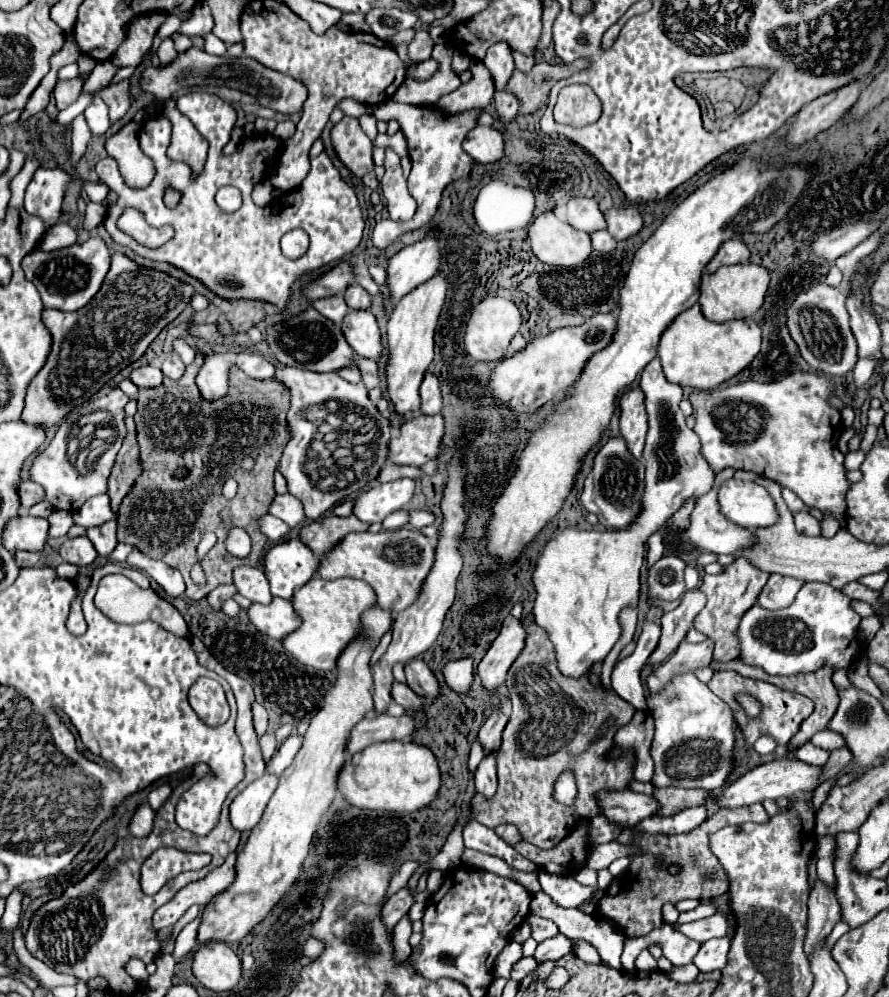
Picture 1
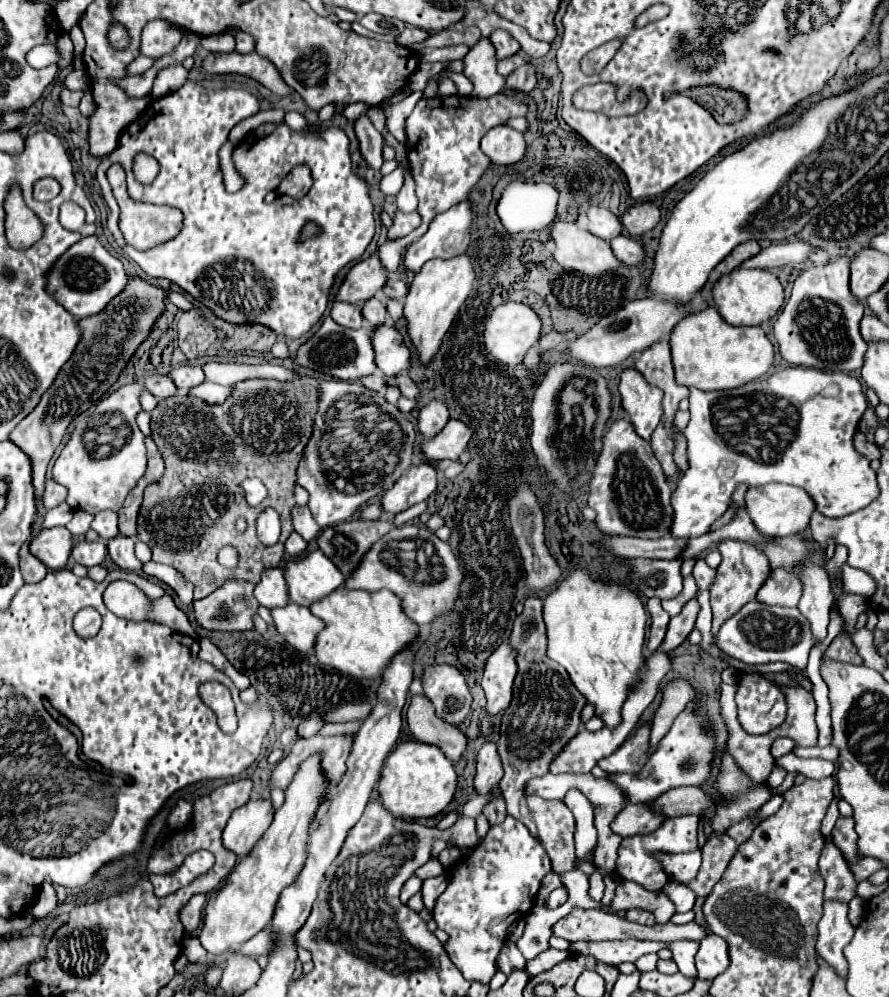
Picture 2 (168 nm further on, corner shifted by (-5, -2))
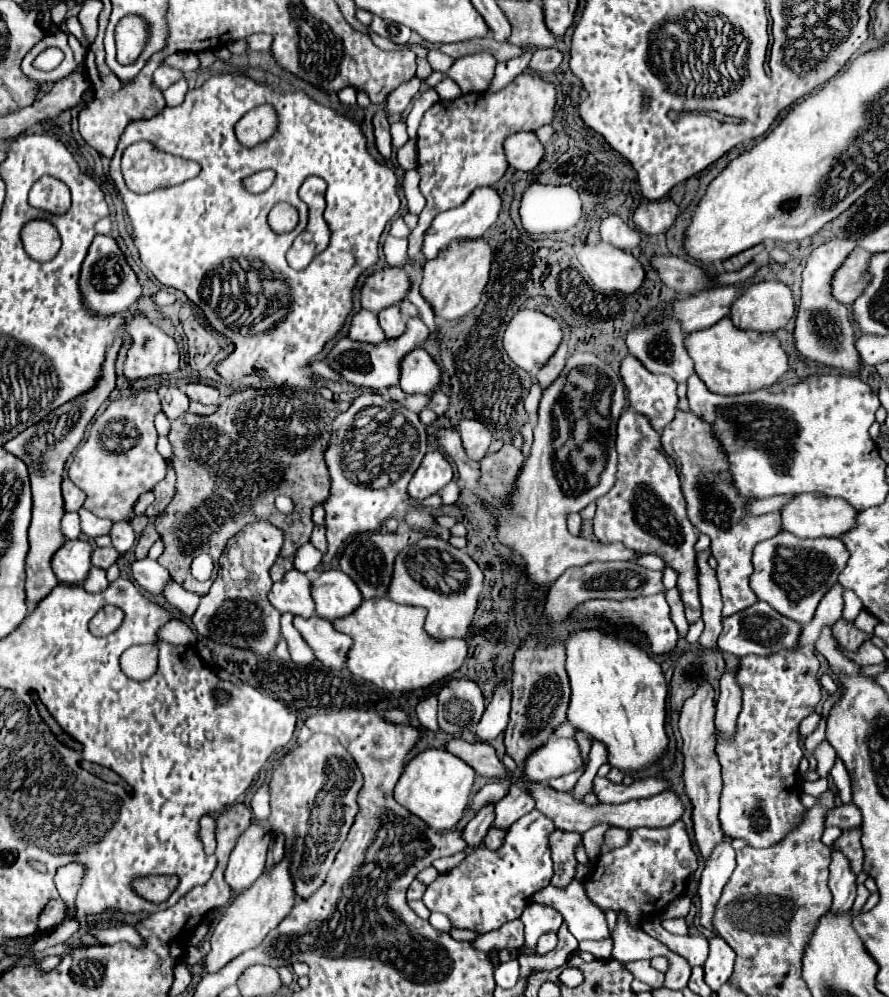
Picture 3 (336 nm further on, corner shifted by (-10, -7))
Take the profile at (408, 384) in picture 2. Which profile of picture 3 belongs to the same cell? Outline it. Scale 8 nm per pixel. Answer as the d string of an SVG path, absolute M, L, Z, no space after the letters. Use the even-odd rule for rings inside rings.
M436 389L434 395L430 393L428 397L430 397L430 401L428 401L428 409L432 409L436 415L442 415L442 413L448 409L448 397L446 397L440 389Z

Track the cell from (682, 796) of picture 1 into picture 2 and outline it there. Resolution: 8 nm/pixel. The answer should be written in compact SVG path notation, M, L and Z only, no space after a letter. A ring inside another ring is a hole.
M629 804L629 808L623 808L619 816L615 816L611 828L617 832L617 836L629 838L657 830L663 820L665 816L657 814L649 804Z

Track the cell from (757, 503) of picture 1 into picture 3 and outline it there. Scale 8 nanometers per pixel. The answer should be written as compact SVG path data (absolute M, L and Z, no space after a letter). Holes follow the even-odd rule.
M800 493L782 507L780 517L782 517L782 531L808 539L808 537L838 537L838 535L846 533L846 529L854 527L856 513L854 513L854 509L850 509L850 505L846 505L846 501L842 501L838 497Z

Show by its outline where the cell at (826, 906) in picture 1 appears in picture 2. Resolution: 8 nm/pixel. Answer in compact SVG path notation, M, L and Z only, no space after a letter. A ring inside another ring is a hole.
M833 840L825 842L821 852L819 868L825 880L825 898L837 898L841 902L849 902L855 896L855 878L849 862L843 858Z

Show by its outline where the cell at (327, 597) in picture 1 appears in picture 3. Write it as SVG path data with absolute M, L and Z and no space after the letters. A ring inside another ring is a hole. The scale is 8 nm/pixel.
M372 597L364 599L350 615L332 621L336 631L350 635L354 641L346 657L350 673L394 693L428 687L460 669L466 659L466 643L462 639L436 641L430 637L424 629L424 613L426 609L422 607L398 605L388 597Z

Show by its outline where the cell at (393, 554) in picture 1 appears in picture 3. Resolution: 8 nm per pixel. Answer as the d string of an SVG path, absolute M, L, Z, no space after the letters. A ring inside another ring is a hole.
M426 535L398 553L388 585L388 599L426 607L426 631L436 639L446 639L464 637L468 633L480 591L480 567L462 549L452 547L448 541L436 535Z

